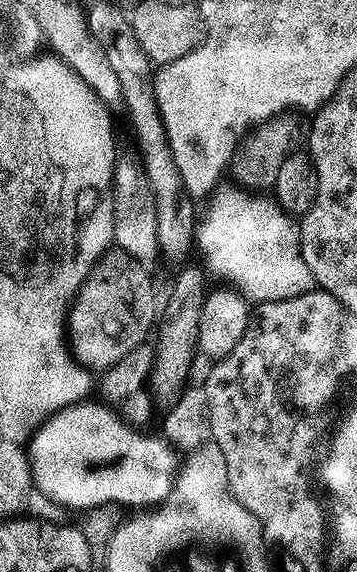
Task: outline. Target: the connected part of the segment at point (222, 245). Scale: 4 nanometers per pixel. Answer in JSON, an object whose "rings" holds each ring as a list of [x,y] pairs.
{"rings":[[[229,188],[213,194],[210,214],[203,221],[201,218],[196,229],[196,245],[206,252],[205,264],[226,277],[235,277],[254,303],[283,301],[311,292],[315,288],[314,276],[308,271],[308,263],[304,263],[295,220],[269,196]]]}

